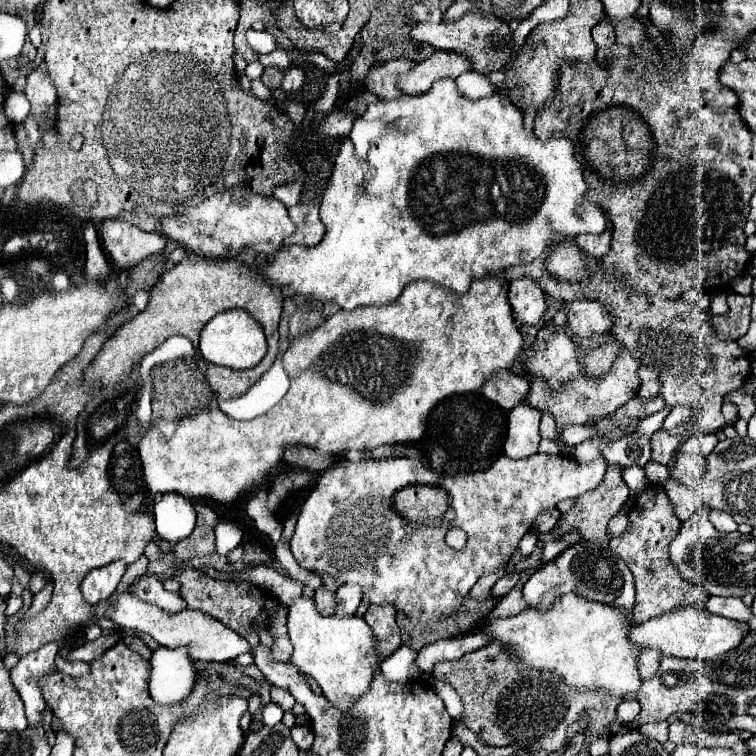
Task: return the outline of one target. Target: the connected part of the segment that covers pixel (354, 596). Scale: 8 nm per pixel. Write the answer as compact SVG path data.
M342 585L336 591L336 615L352 615L358 605L360 605L362 593L360 593L360 585Z

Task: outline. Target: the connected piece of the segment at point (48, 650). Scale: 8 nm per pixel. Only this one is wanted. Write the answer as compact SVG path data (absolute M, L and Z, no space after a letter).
M48 643L48 645L40 647L38 651L32 651L32 653L20 657L18 665L10 673L12 685L20 693L24 705L30 705L30 713L28 713L30 727L44 723L46 701L40 693L38 681L44 675L56 673L56 665L54 665L56 653L58 653L58 643Z

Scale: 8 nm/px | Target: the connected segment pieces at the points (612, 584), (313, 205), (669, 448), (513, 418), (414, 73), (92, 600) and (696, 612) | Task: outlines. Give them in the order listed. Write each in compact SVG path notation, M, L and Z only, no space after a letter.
M580 541L576 545L570 545L554 561L534 571L532 577L526 581L522 595L524 601L530 607L534 607L542 599L542 595L550 589L560 593L576 593L584 599L606 603L612 607L626 607L626 609L634 607L634 579L628 565L620 557L616 557L608 547L596 545L592 541Z
M306 201L298 203L288 209L290 219L296 225L296 231L292 233L292 245L304 245L304 247L314 247L322 241L324 235L324 225L318 217L318 203L316 201Z
M656 433L656 441L652 443L652 461L658 461L660 465L666 465L666 461L672 457L672 453L678 449L678 445L666 445L670 443L670 437L666 433Z
M516 405L508 413L508 433L504 441L504 453L510 459L524 459L538 453L540 443L540 417L530 405Z
M434 51L428 59L416 63L408 73L400 75L396 85L406 95L428 93L434 81L456 79L470 69L470 61L452 51Z
M114 561L110 565L104 565L104 567L90 571L88 577L84 577L84 581L82 581L84 601L90 605L96 605L96 603L108 599L116 591L124 571L126 571L124 561Z
M680 607L668 613L662 613L656 619L644 621L640 625L632 627L630 639L640 645L640 647L654 647L662 655L672 655L672 657L682 657L682 659L716 659L728 649L736 649L740 641L750 633L746 621L736 621L728 619L722 615L714 615L706 609L696 609L696 607Z

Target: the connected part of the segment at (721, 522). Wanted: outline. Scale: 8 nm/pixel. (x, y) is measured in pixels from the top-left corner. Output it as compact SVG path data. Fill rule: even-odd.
M710 511L710 521L718 531L734 531L738 529L736 521L732 517L728 517L728 513L720 513L720 511Z

